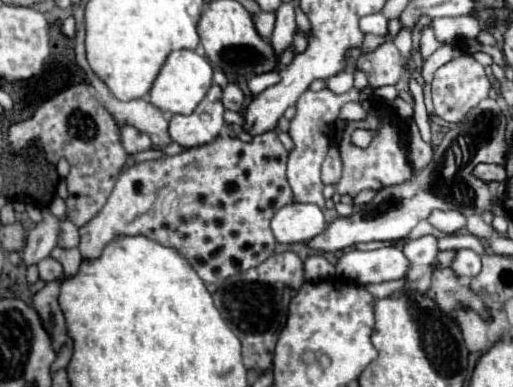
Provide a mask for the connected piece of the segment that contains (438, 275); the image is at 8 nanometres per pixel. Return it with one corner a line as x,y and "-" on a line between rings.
441,251
437,255
439,261
439,269
433,271
433,285
427,291
427,295
441,307
441,311
445,313
453,313
453,309
461,303
461,305
469,305
473,307
479,315
485,315
485,307
479,295
475,295
467,285
463,285
451,271
451,261
453,261
453,251

